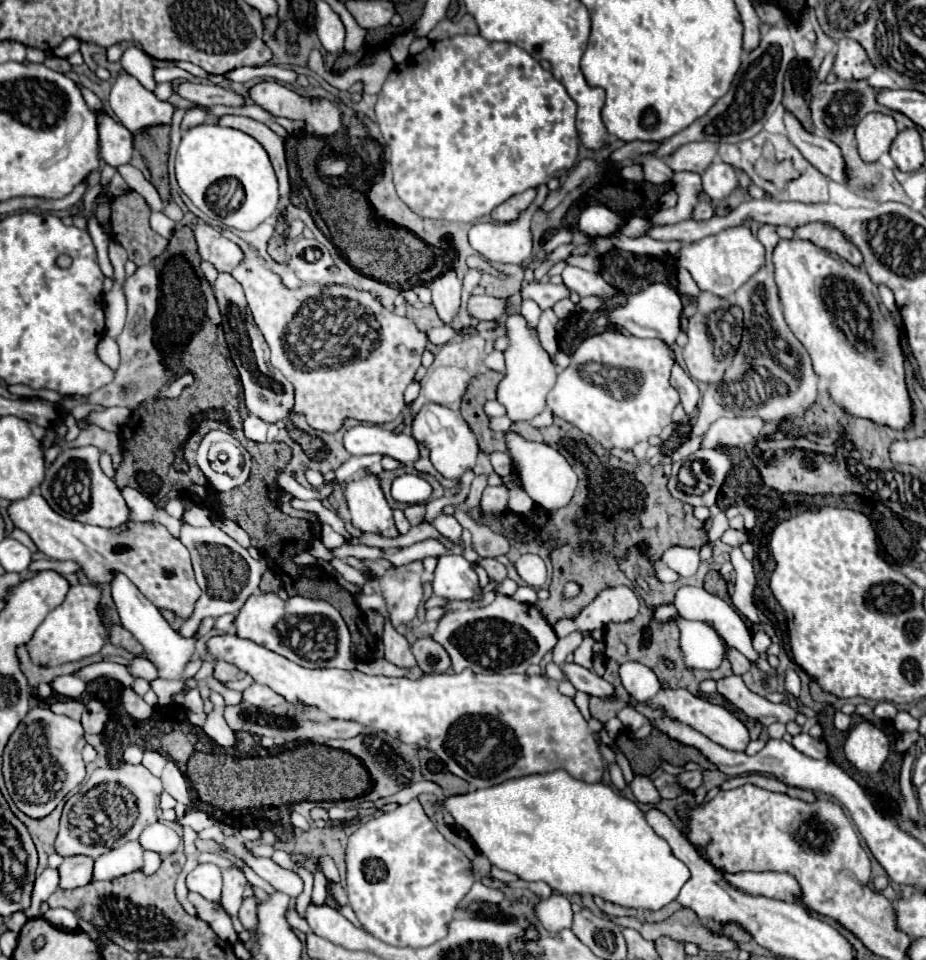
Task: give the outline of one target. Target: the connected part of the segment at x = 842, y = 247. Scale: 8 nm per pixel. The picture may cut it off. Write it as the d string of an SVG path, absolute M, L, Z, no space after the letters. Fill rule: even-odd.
M803 224L803 228L795 228L793 232L797 238L809 240L823 250L835 252L837 256L849 260L851 264L857 266L863 264L859 248L855 248L855 244L851 244L851 240L847 240L847 236L843 236L843 232L839 232L839 228L831 224Z

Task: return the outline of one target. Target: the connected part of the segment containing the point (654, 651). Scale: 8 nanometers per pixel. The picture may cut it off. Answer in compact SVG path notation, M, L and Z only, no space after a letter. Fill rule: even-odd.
M641 600L641 608L639 608L639 614L629 620L629 622L623 622L623 624L611 624L607 626L605 630L605 636L607 636L607 650L605 650L605 662L607 662L607 672L605 672L605 680L611 682L615 686L615 700L609 702L609 700L603 700L603 698L591 698L589 700L589 710L591 710L591 716L605 722L605 706L609 710L619 710L623 708L625 704L625 690L621 686L621 680L619 680L619 674L617 674L617 668L627 662L627 660L635 660L635 662L641 662L645 666L649 666L657 678L661 680L663 686L683 686L683 682L693 682L691 688L693 692L697 692L697 682L701 682L701 674L697 670L691 670L687 668L687 664L683 664L683 652L679 652L679 628L677 624L669 622L669 624L657 624L655 620L651 620L651 606L643 604ZM663 658L671 658L675 662L675 668L669 670L665 664L663 664Z

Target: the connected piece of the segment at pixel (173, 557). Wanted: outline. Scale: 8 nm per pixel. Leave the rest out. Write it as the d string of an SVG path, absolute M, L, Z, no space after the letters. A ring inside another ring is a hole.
M41 494L15 500L7 508L17 528L27 532L35 546L49 558L75 560L81 570L95 582L111 582L111 570L125 572L131 582L159 608L169 608L187 618L199 598L199 586L191 568L191 556L183 542L157 522L127 522L119 528L99 528L57 514Z

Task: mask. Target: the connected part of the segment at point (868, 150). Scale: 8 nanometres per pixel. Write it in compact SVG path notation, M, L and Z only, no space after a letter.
M871 112L855 128L859 154L865 162L875 162L883 152L889 150L897 136L897 124L891 114Z

